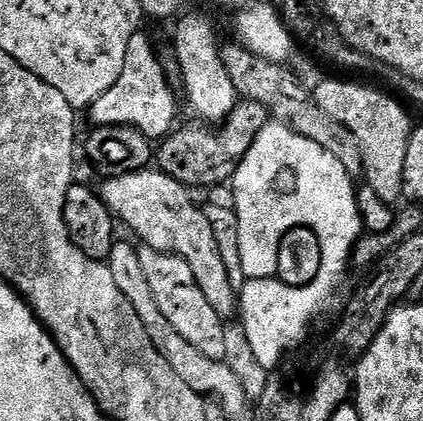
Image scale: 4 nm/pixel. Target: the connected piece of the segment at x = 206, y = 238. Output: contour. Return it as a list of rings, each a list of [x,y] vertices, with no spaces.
[[[149,167],[140,169],[130,175],[121,177],[110,177],[103,182],[104,186],[99,186],[100,198],[108,204],[108,210],[112,212],[113,218],[125,221],[138,236],[144,240],[143,244],[149,249],[156,249],[159,253],[173,253],[190,266],[190,271],[194,271],[194,279],[198,287],[202,287],[202,295],[210,302],[210,307],[218,311],[218,315],[225,319],[232,319],[238,313],[238,289],[232,286],[232,277],[228,274],[228,265],[224,262],[224,253],[220,250],[220,241],[216,238],[216,229],[212,226],[212,221],[196,206],[196,201],[188,186],[178,183],[170,175],[161,173],[159,168]]]

